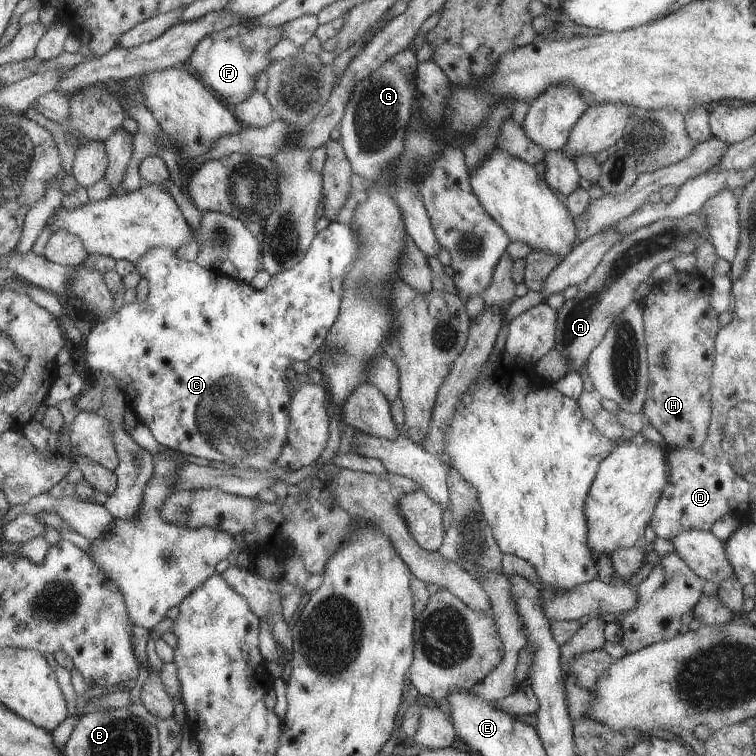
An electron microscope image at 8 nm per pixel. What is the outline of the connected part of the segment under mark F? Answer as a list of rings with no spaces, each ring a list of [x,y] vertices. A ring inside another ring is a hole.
[[[233,25],[229,29],[203,36],[193,46],[186,62],[193,68],[196,77],[207,83],[215,94],[219,94],[223,102],[235,105],[255,92],[255,82],[259,82],[259,74],[263,74],[264,69],[276,60],[271,58],[271,54],[275,54],[275,46],[279,46],[281,36],[281,25],[273,28]]]

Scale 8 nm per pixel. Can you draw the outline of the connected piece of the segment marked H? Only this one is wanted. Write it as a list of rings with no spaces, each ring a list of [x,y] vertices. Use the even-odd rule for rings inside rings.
[[[681,271],[665,280],[654,281],[639,302],[642,312],[642,332],[647,354],[647,386],[643,410],[645,418],[659,432],[668,448],[699,448],[706,438],[710,424],[711,401],[709,374],[714,366],[715,334],[721,327],[717,314],[709,304],[711,283],[696,272]]]

